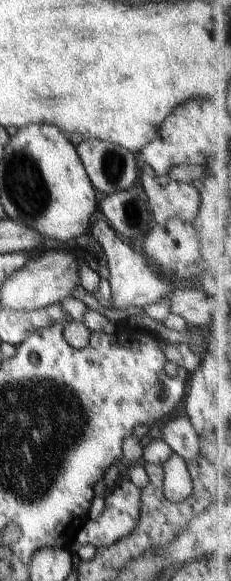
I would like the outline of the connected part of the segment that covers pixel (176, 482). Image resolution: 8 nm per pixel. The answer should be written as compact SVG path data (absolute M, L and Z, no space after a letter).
M170 454L170 458L162 464L163 494L168 502L183 503L193 491L193 482L189 475L187 462L178 454Z

